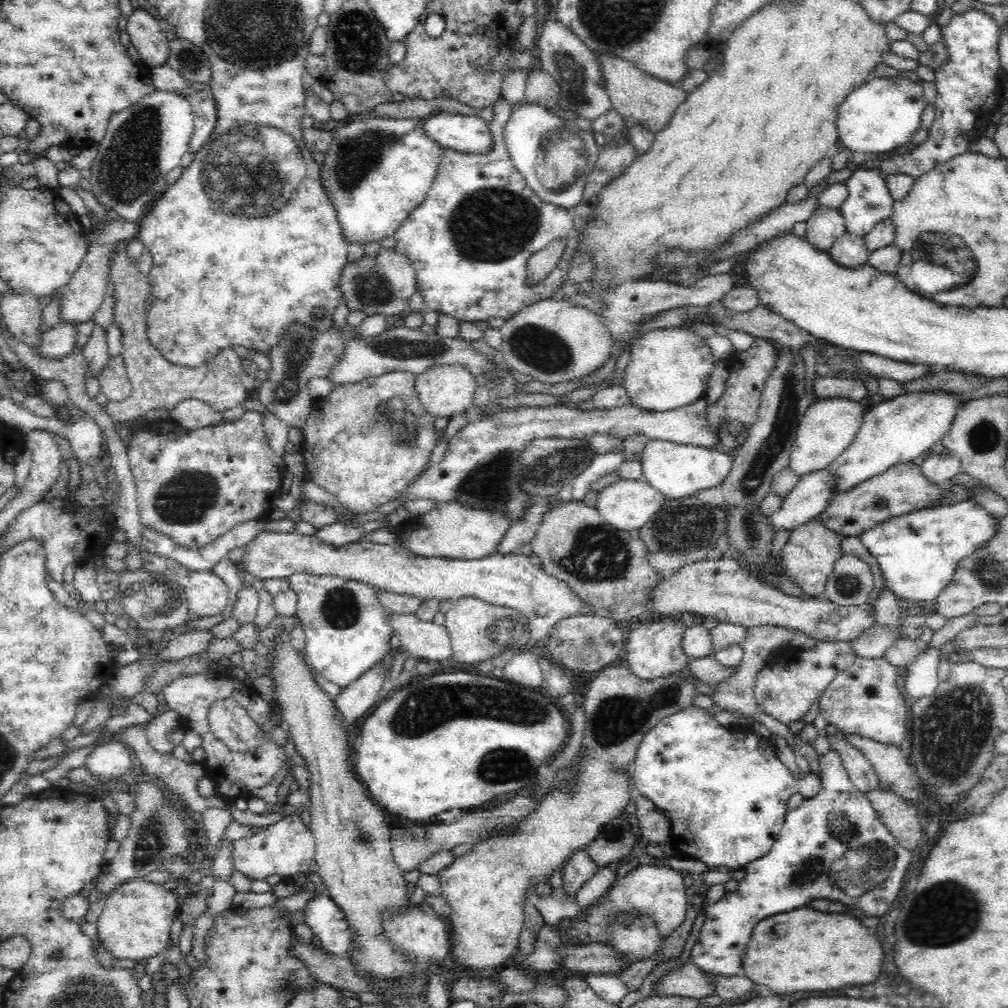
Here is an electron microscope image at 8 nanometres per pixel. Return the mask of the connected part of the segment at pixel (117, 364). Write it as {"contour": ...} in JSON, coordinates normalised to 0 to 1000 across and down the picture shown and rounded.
{"contour":[[[120,353],[109,354],[107,363],[99,371],[100,390],[112,400],[126,397],[130,391],[130,381],[126,375],[124,362]]]}

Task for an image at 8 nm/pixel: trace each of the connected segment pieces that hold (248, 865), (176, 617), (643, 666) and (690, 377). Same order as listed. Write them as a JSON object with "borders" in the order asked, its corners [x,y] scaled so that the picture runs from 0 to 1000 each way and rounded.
{"borders":[[[[287,808],[268,817],[258,827],[246,829],[232,835],[230,843],[231,859],[240,864],[248,874],[263,873],[276,867],[282,874],[287,874],[294,867],[304,867],[313,850],[313,833],[306,819],[296,810]]],[[[142,563],[119,567],[118,585],[113,593],[119,599],[119,608],[128,613],[132,622],[152,625],[160,630],[181,623],[189,613],[188,597],[185,596],[181,582],[173,576],[165,575],[162,570]]],[[[659,613],[641,621],[631,621],[631,625],[622,627],[619,643],[619,657],[623,657],[626,667],[639,675],[653,674],[655,671],[664,671],[667,667],[674,667],[679,661],[683,661],[685,653],[677,645],[677,629],[685,623],[677,615],[671,613]]],[[[659,325],[639,331],[625,346],[627,357],[620,366],[621,398],[639,408],[667,408],[696,396],[708,368],[708,355],[701,337],[687,326]]]]}

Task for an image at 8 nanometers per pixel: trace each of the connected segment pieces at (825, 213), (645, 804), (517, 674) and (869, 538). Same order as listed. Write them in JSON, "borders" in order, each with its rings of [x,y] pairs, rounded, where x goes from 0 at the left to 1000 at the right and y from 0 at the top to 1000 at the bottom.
{"borders":[[[[821,205],[810,206],[801,220],[800,238],[808,245],[822,250],[823,245],[837,232],[838,222],[832,208]]],[[[635,789],[631,794],[631,811],[635,815],[637,829],[645,837],[662,839],[666,835],[666,816],[649,800],[646,794]]],[[[516,645],[502,654],[499,661],[500,675],[512,677],[518,681],[535,683],[538,679],[538,666],[534,652],[525,645]]],[[[964,495],[950,497],[946,500],[923,502],[913,506],[883,514],[867,524],[856,528],[852,534],[863,552],[869,552],[877,578],[891,593],[907,593],[907,595],[929,594],[933,585],[944,575],[946,563],[957,552],[960,552],[968,542],[980,538],[986,532],[986,522],[990,514],[982,511],[972,500]]]]}

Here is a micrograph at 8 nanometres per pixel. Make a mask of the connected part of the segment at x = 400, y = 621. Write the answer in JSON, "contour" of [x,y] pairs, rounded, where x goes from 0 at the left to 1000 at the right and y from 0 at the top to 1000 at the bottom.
{"contour":[[[411,608],[383,609],[389,629],[393,630],[407,651],[426,655],[446,653],[446,633],[441,620],[433,620],[430,616],[421,617]]]}

